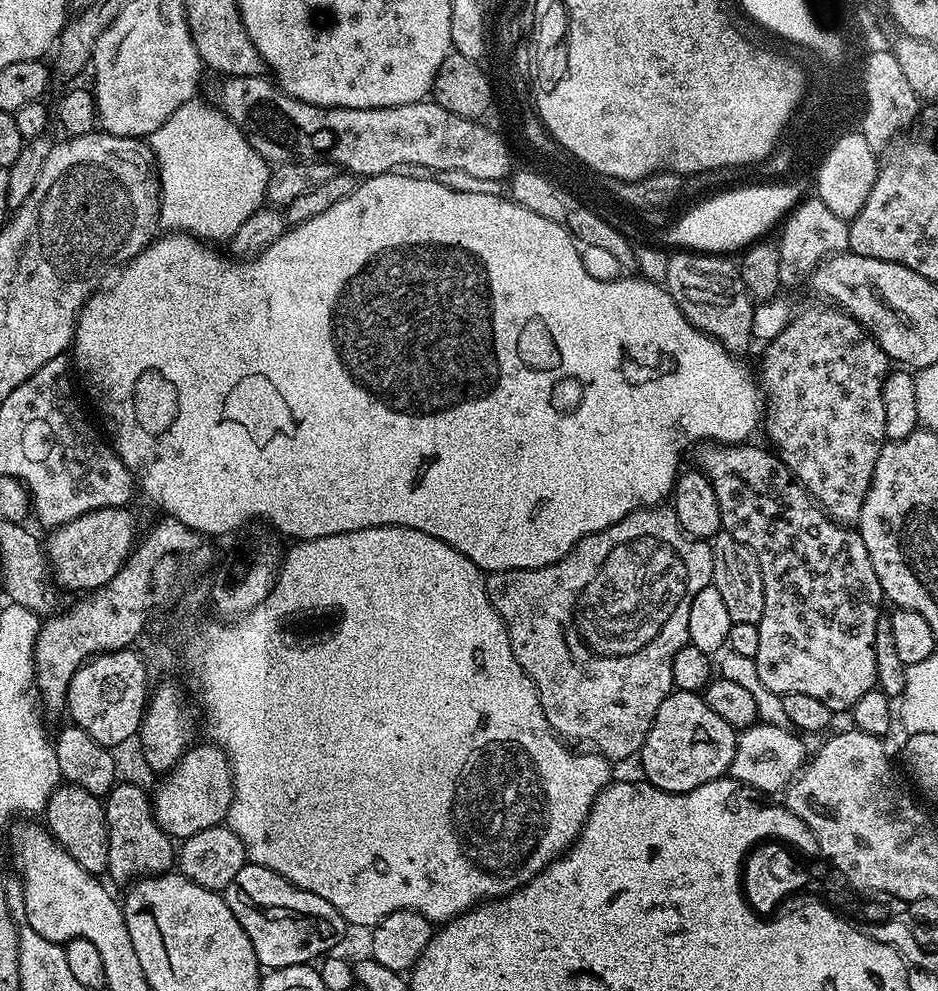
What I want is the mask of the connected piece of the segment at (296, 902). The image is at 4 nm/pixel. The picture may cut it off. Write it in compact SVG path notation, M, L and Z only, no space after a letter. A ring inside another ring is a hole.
M246 862L222 895L242 930L246 930L246 938L250 938L250 946L254 946L254 954L264 970L315 961L331 953L346 931L342 914L326 898L294 886L266 866Z

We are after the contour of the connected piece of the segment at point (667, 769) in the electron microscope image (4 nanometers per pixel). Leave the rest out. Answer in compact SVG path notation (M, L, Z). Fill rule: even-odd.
M673 690L658 706L654 714L654 722L646 733L646 742L638 753L638 761L644 767L643 779L667 792L689 792L711 780L719 780L732 767L732 759L736 753L738 739L737 729L732 728L710 706L706 706L703 695L695 692Z

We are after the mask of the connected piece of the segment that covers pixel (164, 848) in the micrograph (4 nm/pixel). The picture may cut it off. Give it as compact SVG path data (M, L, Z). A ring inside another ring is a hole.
M117 782L104 800L104 813L110 842L109 877L135 882L146 876L162 876L173 871L178 852L173 837L166 835L154 818L149 793L144 793L136 784Z

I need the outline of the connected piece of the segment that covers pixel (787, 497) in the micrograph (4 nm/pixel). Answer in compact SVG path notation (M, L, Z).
M701 442L695 445L694 453L696 452L696 460L699 467L703 472L708 475L710 482L714 486L714 495L718 497L718 510L720 511L720 527L723 531L729 532L735 540L742 542L747 546L754 554L754 558L758 562L758 566L762 570L762 586L764 587L764 593L766 594L766 606L762 606L762 618L758 625L758 654L756 655L756 664L758 668L758 675L761 679L762 685L770 691L774 691L779 696L785 696L786 694L810 694L810 698L818 698L818 702L822 702L826 707L833 712L833 714L840 714L840 712L847 713L858 702L858 698L862 698L862 694L866 694L871 688L876 687L876 663L874 662L874 634L876 633L876 623L878 618L882 615L882 608L880 603L885 603L886 597L882 586L878 582L878 574L874 574L874 566L870 562L870 554L866 554L866 542L862 542L859 531L855 527L845 526L843 524L837 524L835 520L832 520L827 514L821 510L819 504L813 500L811 494L804 489L802 484L799 484L792 477L792 472L784 463L780 461L779 456L773 454L767 447L759 448L756 442L745 442L742 444L717 444L715 442Z

